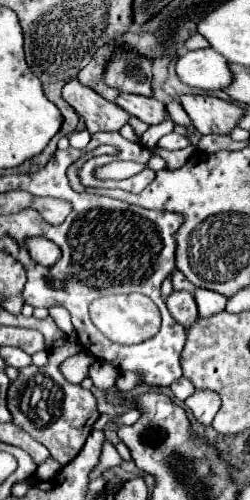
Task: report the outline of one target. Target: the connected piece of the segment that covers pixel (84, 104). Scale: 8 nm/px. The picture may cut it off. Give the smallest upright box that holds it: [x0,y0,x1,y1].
[62,79,128,135]

